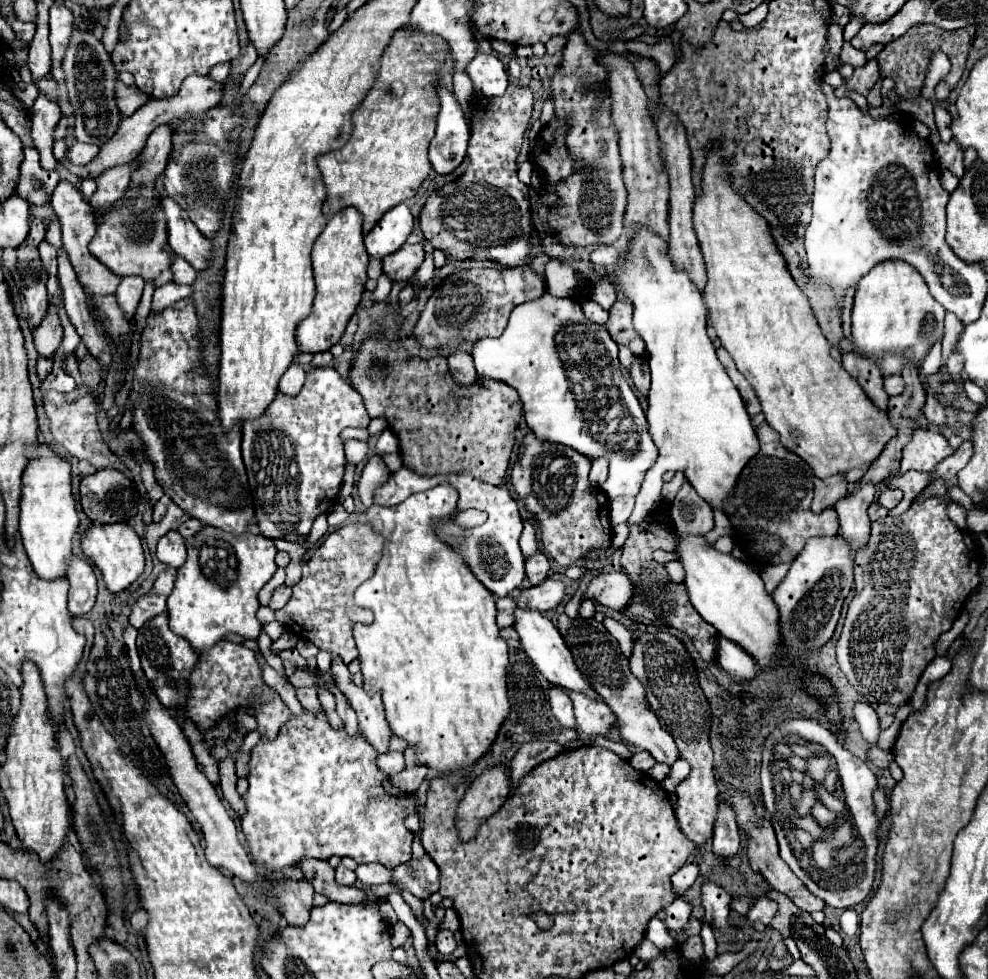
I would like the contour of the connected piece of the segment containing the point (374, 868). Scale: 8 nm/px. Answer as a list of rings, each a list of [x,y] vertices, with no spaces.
[[[359,864],[355,870],[359,882],[363,884],[381,884],[391,882],[391,872],[381,864]]]

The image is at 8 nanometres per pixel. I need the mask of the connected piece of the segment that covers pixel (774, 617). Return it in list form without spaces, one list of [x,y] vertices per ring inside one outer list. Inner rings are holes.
[[[677,534],[675,556],[683,564],[683,584],[701,618],[715,626],[721,636],[745,648],[761,668],[769,666],[779,646],[779,612],[771,596],[765,592],[759,572],[747,562],[719,552],[705,540],[705,536]]]

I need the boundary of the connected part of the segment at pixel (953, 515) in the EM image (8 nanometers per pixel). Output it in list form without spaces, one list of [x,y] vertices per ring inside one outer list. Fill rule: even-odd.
[[[949,501],[947,513],[956,526],[959,526],[962,530],[969,531],[966,523],[967,510],[962,505]]]

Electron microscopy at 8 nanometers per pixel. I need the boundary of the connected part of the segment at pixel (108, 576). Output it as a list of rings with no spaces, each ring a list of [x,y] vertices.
[[[107,524],[91,526],[81,538],[81,550],[91,562],[101,570],[109,592],[123,592],[129,588],[145,570],[145,558],[141,548],[141,538],[127,524]]]

